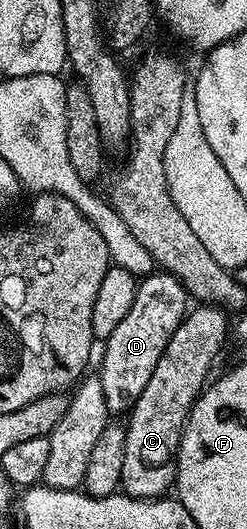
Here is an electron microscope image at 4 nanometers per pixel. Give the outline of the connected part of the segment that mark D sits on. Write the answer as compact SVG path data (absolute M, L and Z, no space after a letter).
M153 272L138 284L136 300L128 316L116 327L116 332L104 340L106 351L102 354L102 371L97 371L100 388L104 388L106 408L111 415L125 415L136 404L140 392L148 385L148 379L160 360L160 352L168 348L172 332L188 313L188 295L176 276L165 272Z

